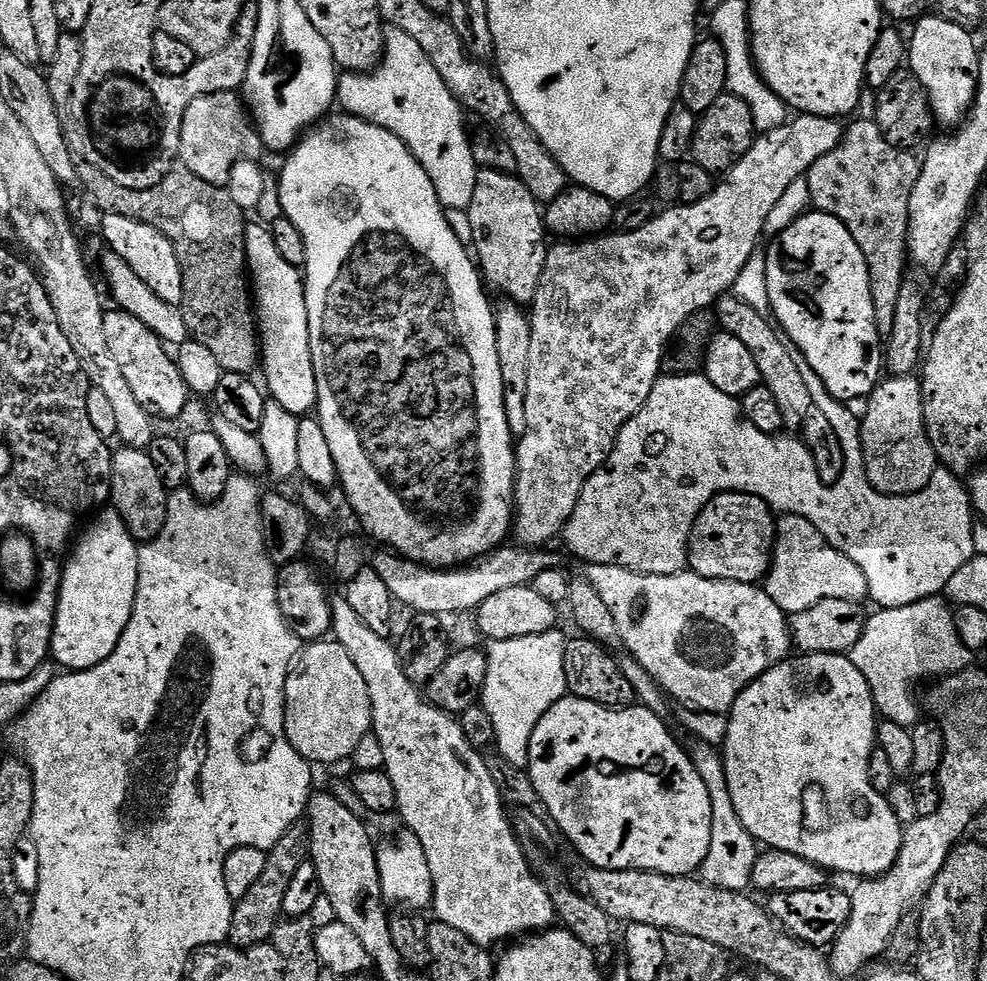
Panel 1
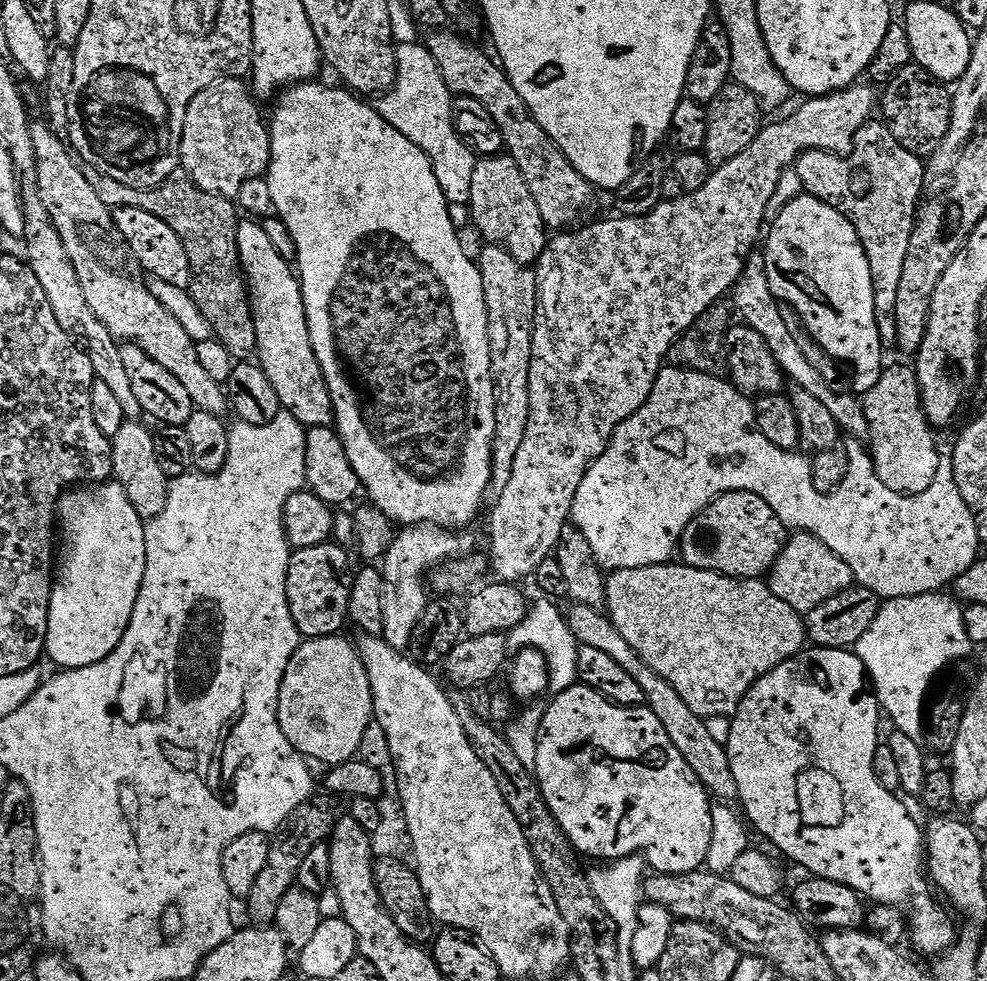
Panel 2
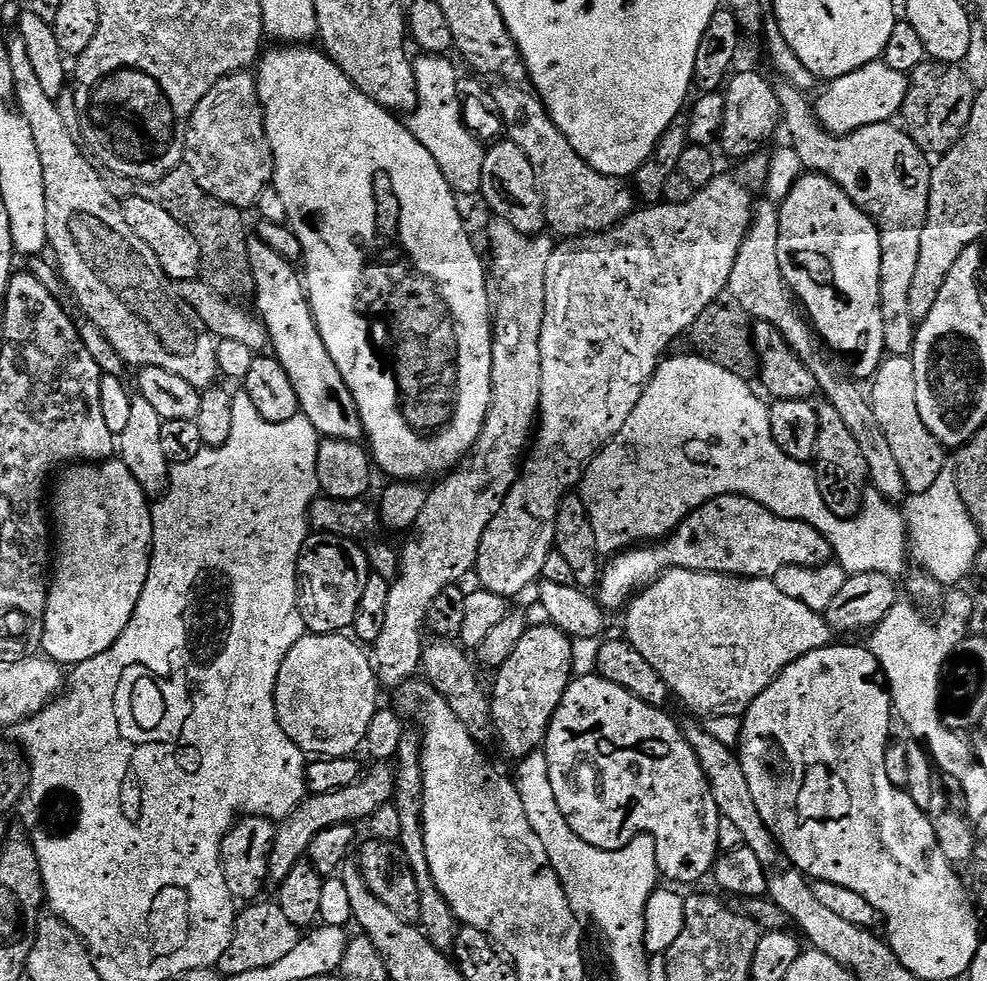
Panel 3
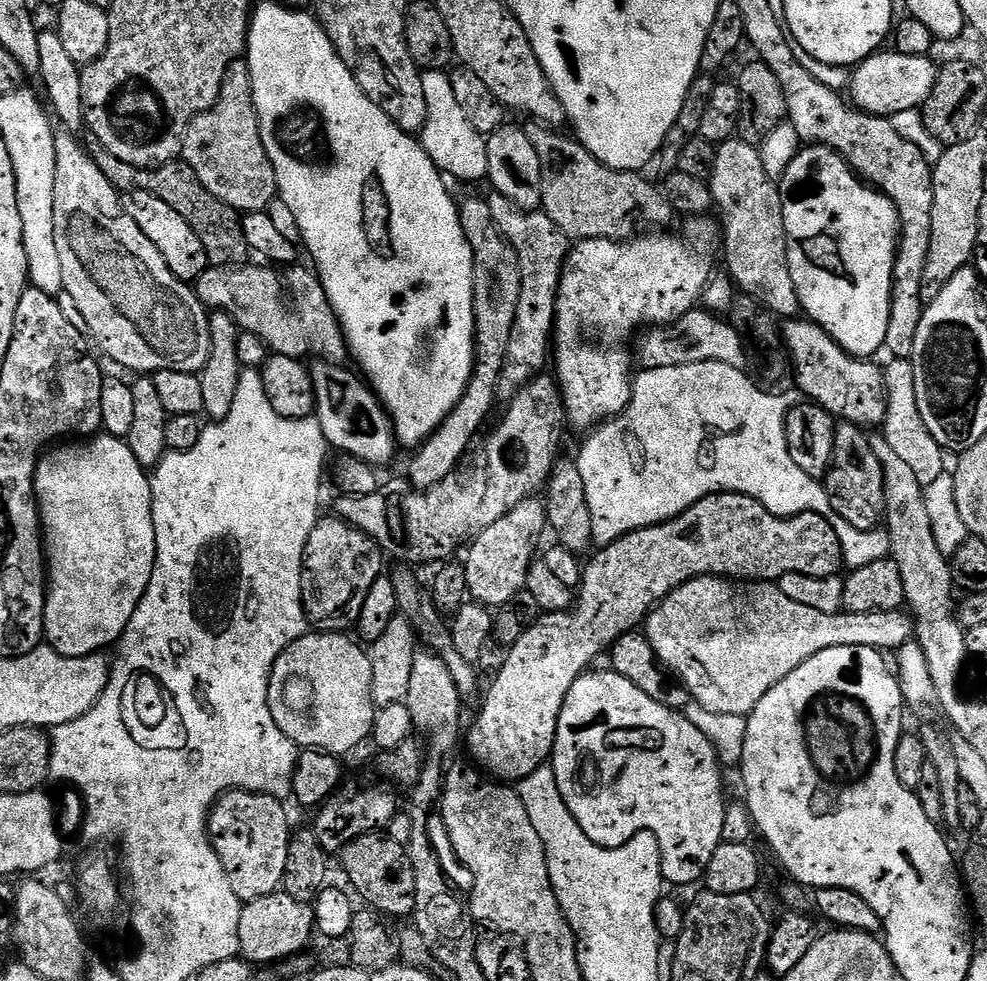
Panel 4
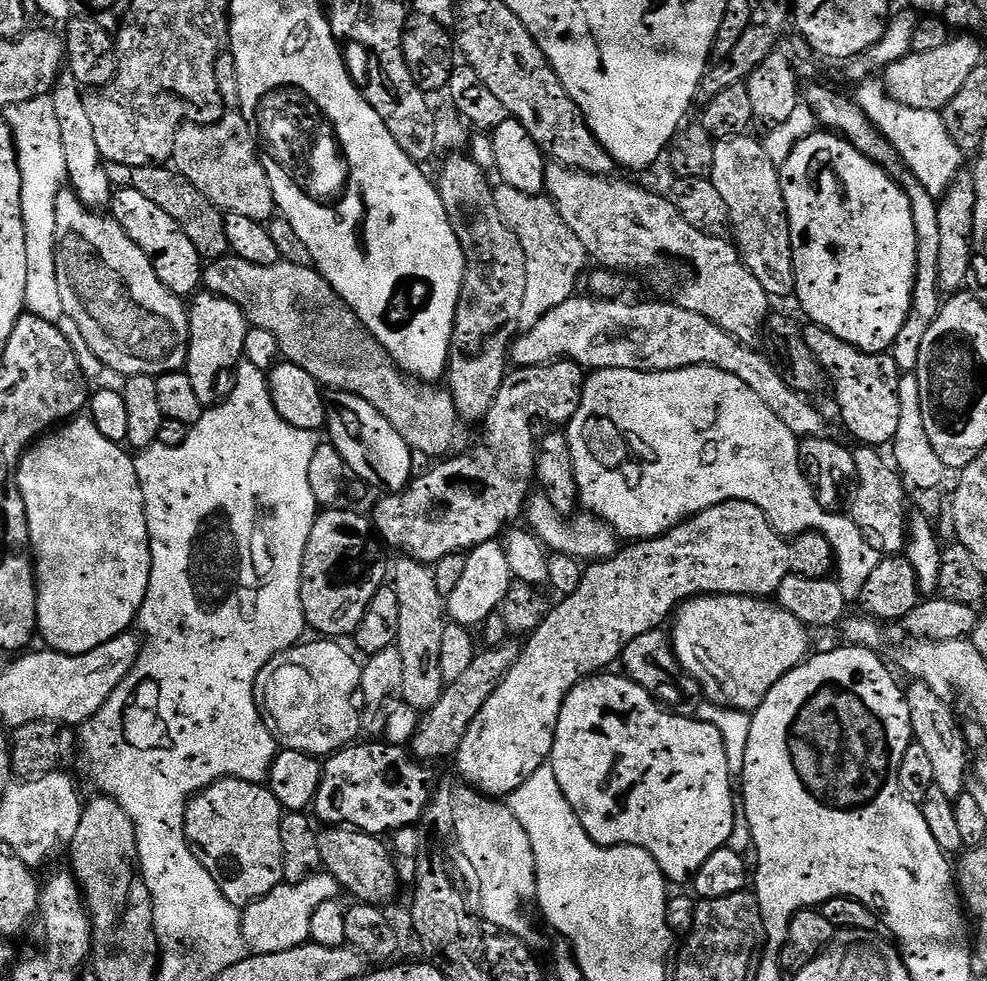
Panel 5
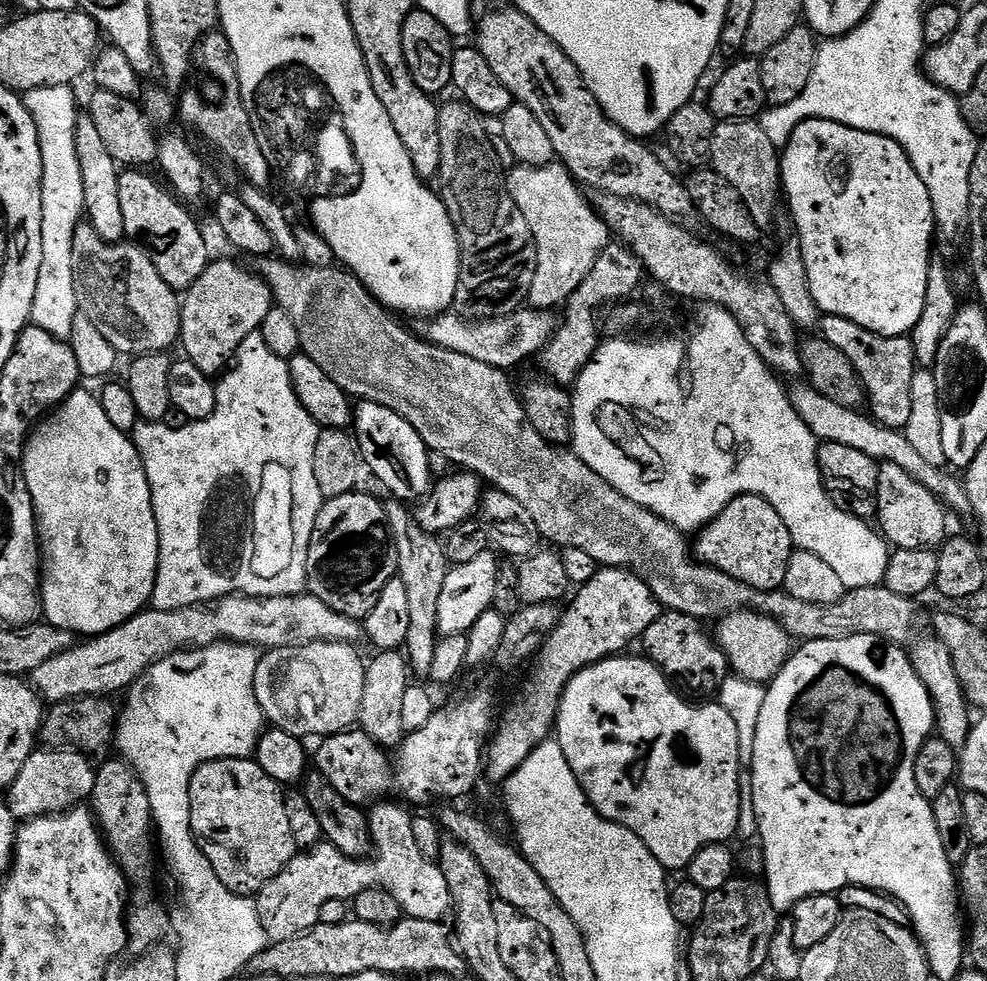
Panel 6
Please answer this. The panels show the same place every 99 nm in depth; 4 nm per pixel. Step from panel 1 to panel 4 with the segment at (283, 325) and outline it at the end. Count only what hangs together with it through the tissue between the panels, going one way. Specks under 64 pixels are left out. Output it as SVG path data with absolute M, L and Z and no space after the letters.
M327 362L313 364L316 365L311 365L310 371L316 395L314 420L320 423L321 434L337 448L337 453L356 456L373 466L390 463L398 441L391 419L376 393L355 371L347 372L347 367Z

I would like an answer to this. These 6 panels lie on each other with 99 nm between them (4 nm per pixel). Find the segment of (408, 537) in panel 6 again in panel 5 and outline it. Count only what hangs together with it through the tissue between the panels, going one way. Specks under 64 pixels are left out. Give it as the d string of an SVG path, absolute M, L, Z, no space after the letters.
M407 558L394 564L394 587L400 602L400 631L398 633L398 647L402 654L402 663L405 666L403 691L408 691L407 699L412 702L431 702L437 700L444 693L446 681L442 672L442 642L446 627L446 596L440 593L441 581L437 579L435 571L425 561Z

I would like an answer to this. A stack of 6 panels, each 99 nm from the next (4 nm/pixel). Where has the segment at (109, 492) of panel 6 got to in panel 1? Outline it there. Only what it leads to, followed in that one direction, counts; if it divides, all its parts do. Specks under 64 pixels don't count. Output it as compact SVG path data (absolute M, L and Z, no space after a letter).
M104 510L84 532L80 541L75 541L70 555L62 568L60 577L60 597L56 609L56 621L52 631L51 659L61 669L81 672L98 666L118 646L130 614L134 610L134 598L138 590L138 541L130 534L126 522L114 510Z

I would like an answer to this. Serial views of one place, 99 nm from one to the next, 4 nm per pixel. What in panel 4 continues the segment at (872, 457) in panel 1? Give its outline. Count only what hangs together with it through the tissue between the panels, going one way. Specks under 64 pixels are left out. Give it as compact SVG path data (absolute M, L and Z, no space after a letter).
M893 359L892 365L884 368L884 384L888 387L888 409L882 425L882 435L886 442L899 454L914 470L918 482L925 486L938 482L940 476L945 475L945 449L932 437L930 430L926 430L926 422L922 422L922 414L918 414L918 394L914 394L914 370L911 360Z

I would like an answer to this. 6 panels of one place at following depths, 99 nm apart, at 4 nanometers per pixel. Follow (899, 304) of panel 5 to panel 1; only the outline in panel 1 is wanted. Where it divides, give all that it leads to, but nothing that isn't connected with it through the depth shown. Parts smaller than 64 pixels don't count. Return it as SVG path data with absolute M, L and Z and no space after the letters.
M808 210L792 225L782 230L779 236L775 237L770 244L772 245L768 248L768 257L764 260L764 288L768 291L768 304L772 307L773 312L771 312L771 315L778 325L779 331L787 337L791 347L799 353L802 359L810 364L811 369L822 378L823 385L826 386L826 390L833 398L843 402L853 402L852 400L861 399L860 401L863 401L871 396L872 391L882 379L882 373L885 371L886 352L882 347L878 326L874 322L874 298L870 298L870 274L866 266L866 258L862 258L862 250L858 250L858 242L854 242L850 230L846 230L846 226L842 226L842 222L838 222L838 218L834 218L825 212Z

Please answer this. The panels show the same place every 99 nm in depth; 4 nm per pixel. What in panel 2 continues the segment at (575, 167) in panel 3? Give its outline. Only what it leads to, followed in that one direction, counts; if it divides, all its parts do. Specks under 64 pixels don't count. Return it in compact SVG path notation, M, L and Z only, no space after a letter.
M432 30L427 33L428 40L426 39L426 46L430 54L434 54L434 62L438 62L438 70L446 82L448 91L453 97L480 100L482 106L486 106L486 114L490 114L498 130L502 130L507 155L512 157L518 170L522 170L522 178L526 178L526 187L534 197L538 214L542 214L545 228L571 229L577 223L575 220L579 218L580 212L586 211L592 204L592 183L582 178L578 170L574 170L564 151L548 137L542 126L538 126L526 102L522 102L522 94L514 90L503 67L491 55L488 57L482 49L467 44L463 35L453 32Z

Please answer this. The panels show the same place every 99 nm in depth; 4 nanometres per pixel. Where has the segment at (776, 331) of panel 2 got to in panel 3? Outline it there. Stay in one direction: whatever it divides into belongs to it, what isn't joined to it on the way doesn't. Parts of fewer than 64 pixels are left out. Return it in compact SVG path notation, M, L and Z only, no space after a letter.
M757 203L752 214L752 224L742 242L742 250L738 250L738 258L734 258L734 270L730 270L730 282L726 291L734 294L738 302L742 302L742 310L746 310L753 321L770 322L770 326L774 326L786 338L790 350L794 350L794 354L798 354L798 358L808 367L810 374L814 374L819 395L824 395L823 399L828 405L838 410L842 422L846 422L850 434L854 434L855 440L858 441L858 446L862 449L862 458L866 458L868 463L871 487L882 493L888 501L899 501L899 496L905 495L906 492L902 470L894 459L894 453L890 451L890 441L887 440L882 425L874 415L869 393L865 389L863 392L860 389L863 387L851 379L839 380L836 377L836 372L828 365L827 358L816 349L817 333L802 315L792 289L782 278L782 270L778 266L779 229L779 207L775 203Z

